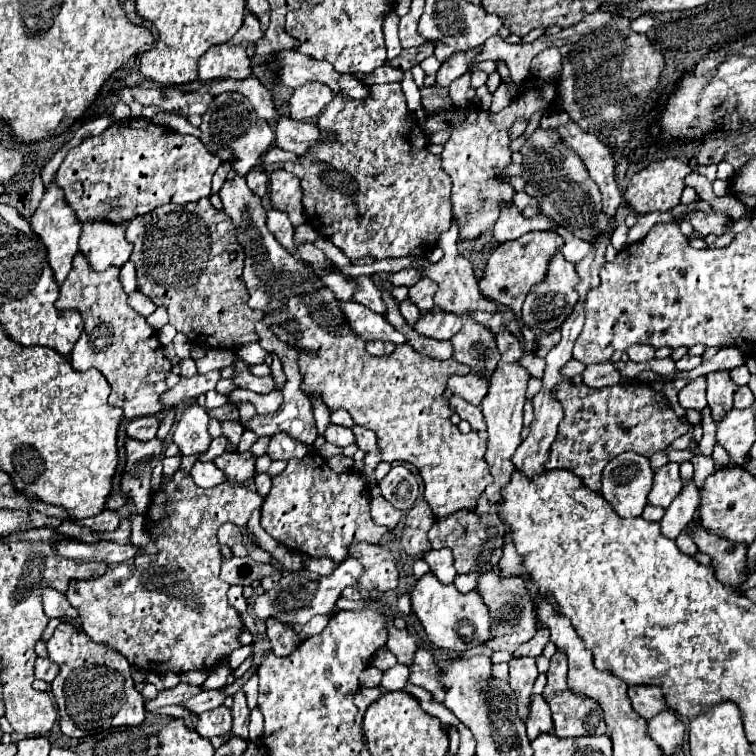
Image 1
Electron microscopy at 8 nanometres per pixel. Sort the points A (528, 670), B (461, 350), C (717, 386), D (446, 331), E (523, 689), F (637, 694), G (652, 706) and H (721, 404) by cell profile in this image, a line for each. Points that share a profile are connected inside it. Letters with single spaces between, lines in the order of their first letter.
A E
B
C H
D
F G

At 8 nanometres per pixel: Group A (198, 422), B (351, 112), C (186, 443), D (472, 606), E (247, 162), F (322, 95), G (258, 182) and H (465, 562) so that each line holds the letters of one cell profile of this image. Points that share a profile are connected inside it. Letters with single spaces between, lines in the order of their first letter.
A C
B
D
E
F
G
H

